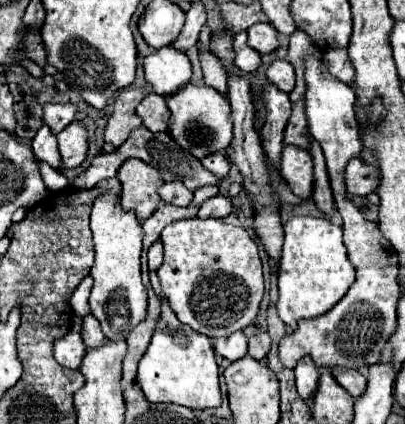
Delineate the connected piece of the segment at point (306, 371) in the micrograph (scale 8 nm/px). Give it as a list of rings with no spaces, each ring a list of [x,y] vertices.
[[[301,359],[299,365],[295,367],[295,375],[297,375],[297,391],[299,397],[309,403],[311,395],[315,395],[315,387],[319,383],[319,371],[315,367],[315,363],[311,359]]]

